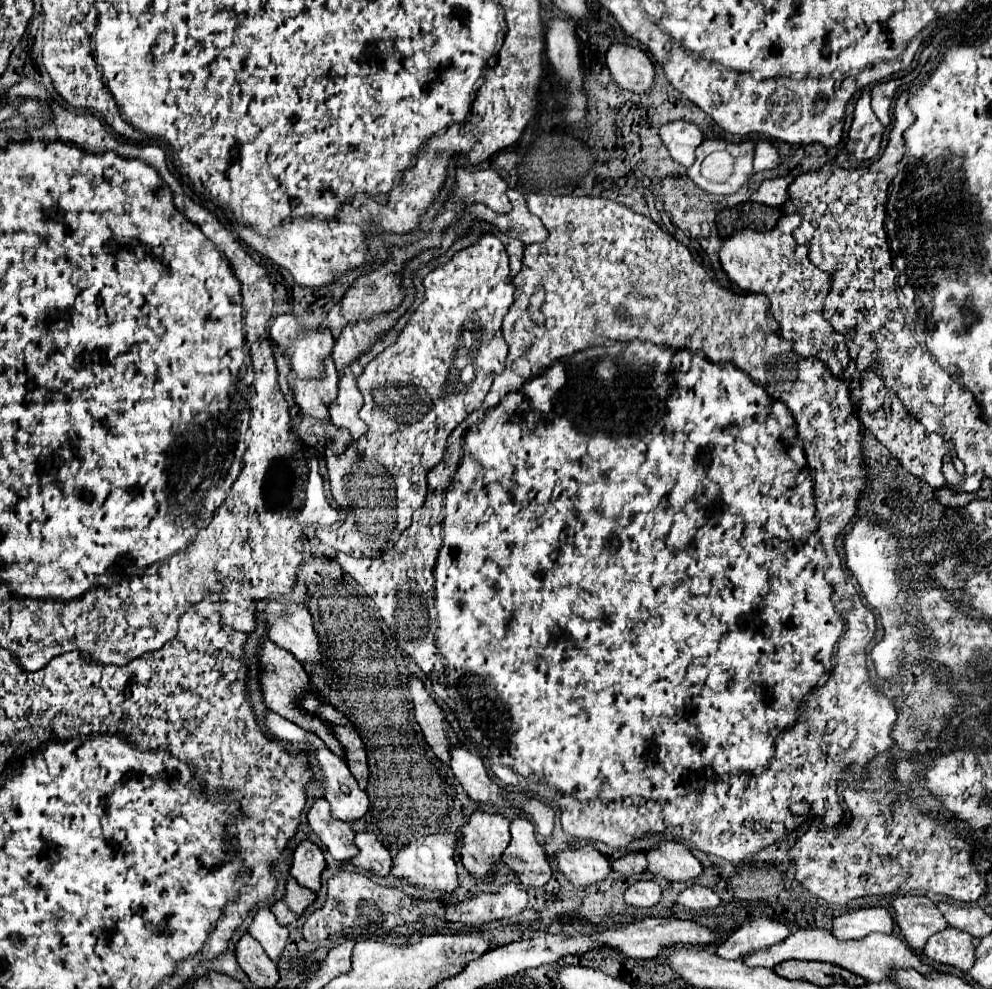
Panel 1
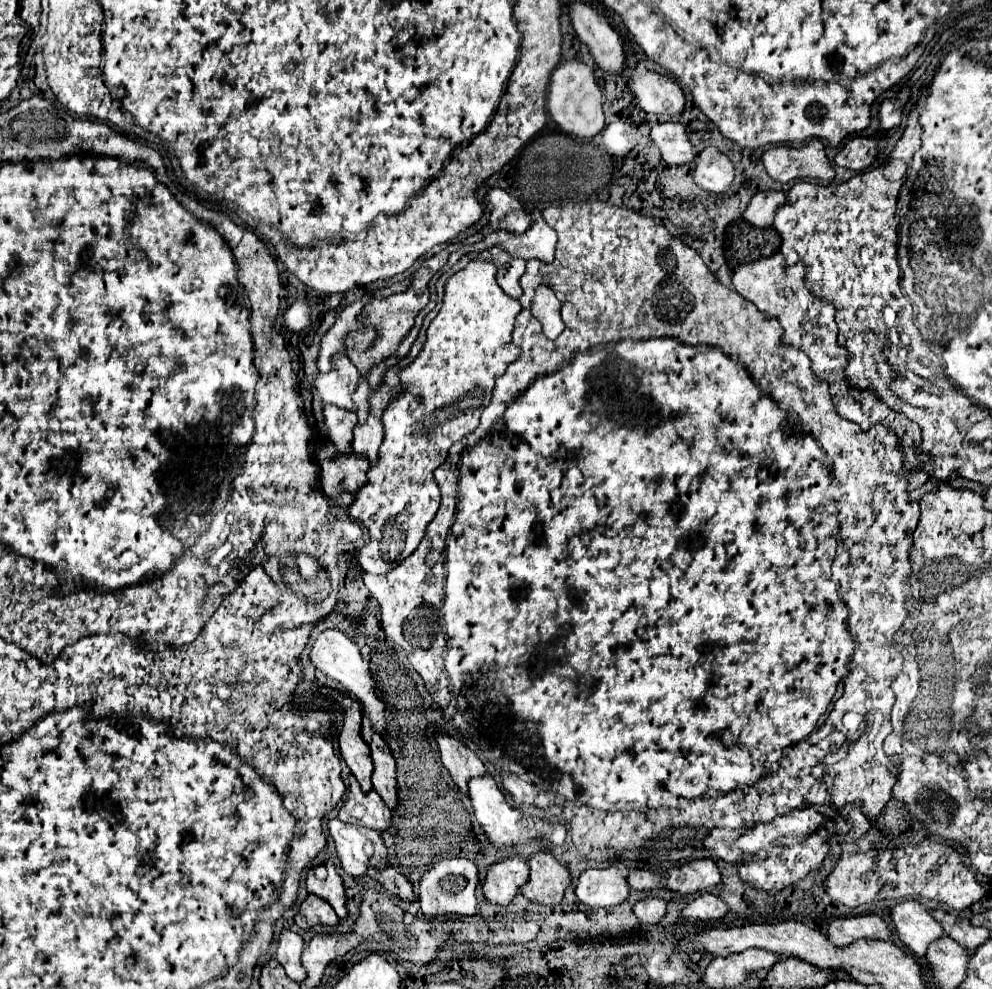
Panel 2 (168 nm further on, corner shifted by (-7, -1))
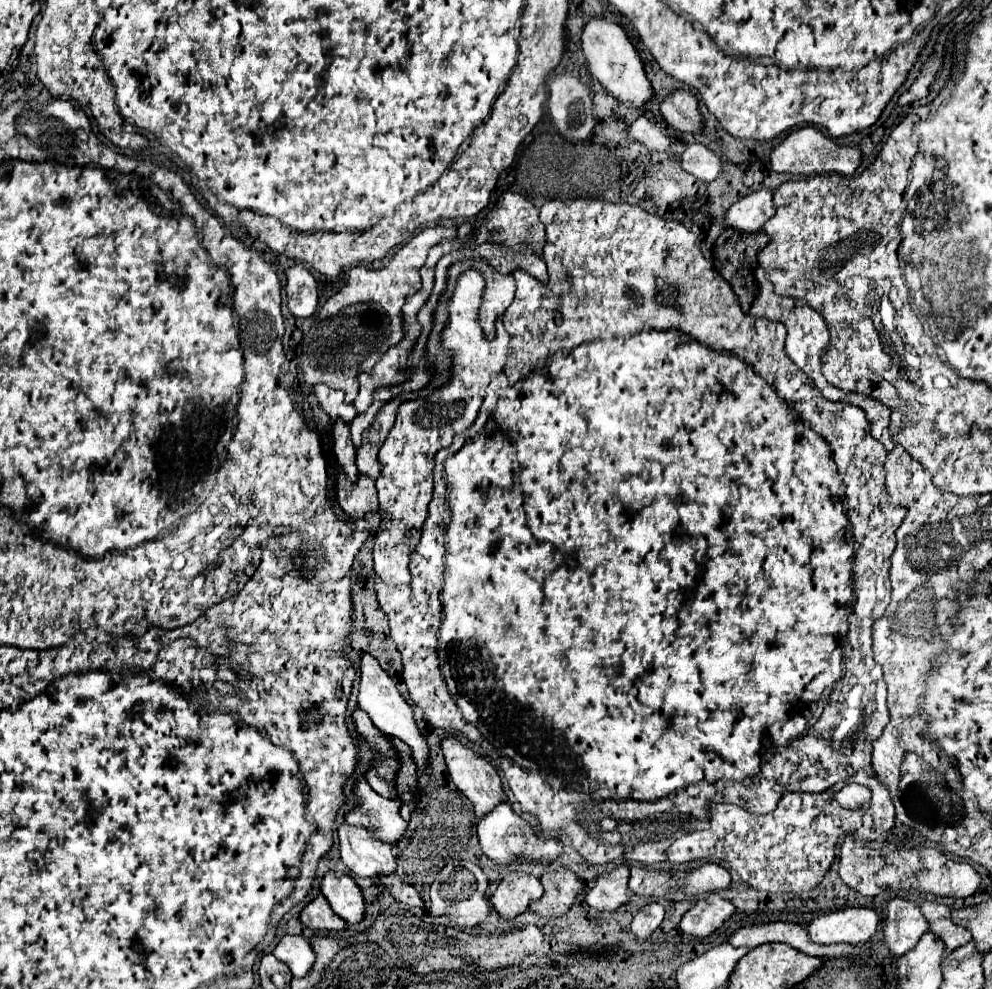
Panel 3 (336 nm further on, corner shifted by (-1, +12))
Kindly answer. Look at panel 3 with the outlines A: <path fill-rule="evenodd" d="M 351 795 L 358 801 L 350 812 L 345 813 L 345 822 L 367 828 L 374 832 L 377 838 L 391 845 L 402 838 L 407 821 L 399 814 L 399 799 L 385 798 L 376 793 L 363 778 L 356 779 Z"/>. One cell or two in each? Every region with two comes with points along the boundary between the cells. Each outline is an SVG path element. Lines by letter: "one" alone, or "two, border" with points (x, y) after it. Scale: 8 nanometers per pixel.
A: one

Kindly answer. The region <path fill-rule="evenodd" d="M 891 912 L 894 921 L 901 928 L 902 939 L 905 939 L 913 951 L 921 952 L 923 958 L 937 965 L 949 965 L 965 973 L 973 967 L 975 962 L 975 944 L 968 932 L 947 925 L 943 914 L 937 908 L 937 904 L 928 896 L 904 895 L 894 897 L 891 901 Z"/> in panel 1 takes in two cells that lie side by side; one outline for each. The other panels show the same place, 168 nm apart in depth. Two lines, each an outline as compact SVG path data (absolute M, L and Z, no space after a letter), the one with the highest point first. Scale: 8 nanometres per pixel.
M896 896L891 903L891 912L897 926L901 928L902 939L913 951L921 952L930 936L948 927L937 904L928 896Z
M948 926L930 936L921 954L932 964L947 964L967 973L975 962L975 944L971 934Z

